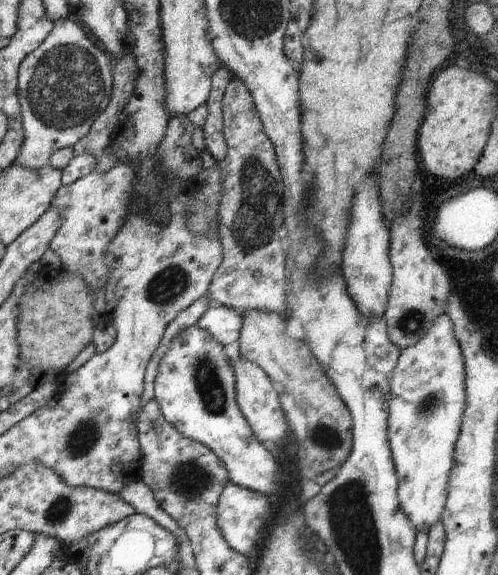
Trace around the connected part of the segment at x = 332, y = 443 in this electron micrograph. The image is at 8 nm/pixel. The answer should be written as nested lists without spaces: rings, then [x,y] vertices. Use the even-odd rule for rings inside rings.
[[[245,310],[242,314],[242,327],[240,337],[238,338],[240,346],[240,356],[249,359],[251,362],[260,366],[265,374],[280,389],[280,392],[291,394],[297,403],[297,406],[305,413],[307,418],[307,434],[305,440],[300,444],[301,459],[297,468],[304,480],[313,480],[323,486],[330,480],[333,480],[343,463],[349,458],[352,451],[352,416],[339,396],[336,386],[325,374],[321,363],[314,357],[310,351],[307,341],[288,337],[285,334],[287,330],[287,316],[283,316],[270,310]]]

